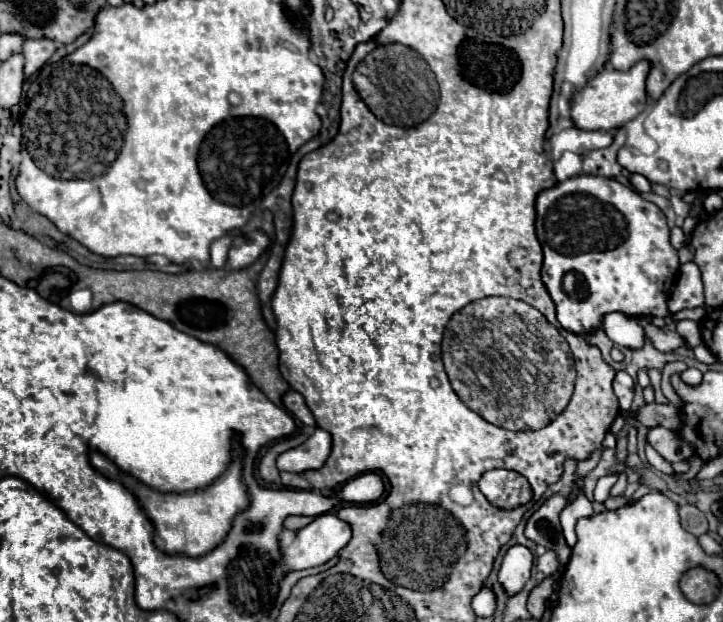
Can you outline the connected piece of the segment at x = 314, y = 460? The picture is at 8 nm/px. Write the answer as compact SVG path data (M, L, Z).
M317 428L307 442L283 452L277 458L277 468L285 472L303 474L307 470L319 470L331 452L331 434Z

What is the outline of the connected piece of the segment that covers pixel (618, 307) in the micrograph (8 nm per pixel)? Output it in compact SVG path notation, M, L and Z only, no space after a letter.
M575 176L575 178L569 178L565 182L559 182L557 186L549 188L549 190L543 190L539 196L537 196L537 202L535 202L535 210L537 210L537 238L543 246L543 270L541 270L541 276L543 276L543 284L547 288L547 292L551 294L555 306L557 306L557 320L559 324L567 330L567 332L575 332L575 334L581 334L581 336L587 336L587 334L593 334L595 330L599 330L603 326L603 316L609 314L609 312L621 312L621 314L627 314L627 316L671 316L675 320L685 320L685 318L691 318L691 320L701 320L703 314L679 314L679 318L675 314L671 314L671 310L667 308L667 298L669 298L669 292L675 284L675 274L679 270L679 258L677 258L677 250L669 244L669 226L667 226L667 220L665 220L665 214L661 212L661 208L649 200L643 200L639 192L635 192L631 186L625 186L617 180L611 180L611 178L605 178L605 176Z

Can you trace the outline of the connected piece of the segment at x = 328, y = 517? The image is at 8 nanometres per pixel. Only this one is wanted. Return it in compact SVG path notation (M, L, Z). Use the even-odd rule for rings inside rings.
M335 512L315 516L311 524L297 532L295 542L283 550L283 560L291 570L303 570L329 562L351 540L351 526Z

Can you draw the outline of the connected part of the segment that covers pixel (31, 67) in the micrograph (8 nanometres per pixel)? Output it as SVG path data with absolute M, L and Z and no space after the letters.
M27 38L23 44L23 56L25 56L25 74L31 76L37 72L57 50L57 44L49 38Z

